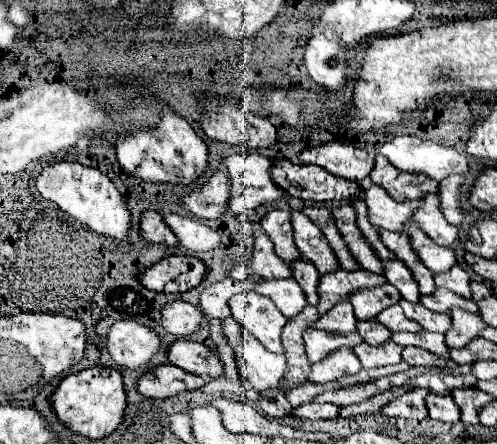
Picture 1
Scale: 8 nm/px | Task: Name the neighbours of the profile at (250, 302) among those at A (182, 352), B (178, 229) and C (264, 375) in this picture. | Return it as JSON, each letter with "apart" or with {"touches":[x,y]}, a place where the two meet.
{"A":"apart","B":"apart","C":{"touches":[261,344]}}

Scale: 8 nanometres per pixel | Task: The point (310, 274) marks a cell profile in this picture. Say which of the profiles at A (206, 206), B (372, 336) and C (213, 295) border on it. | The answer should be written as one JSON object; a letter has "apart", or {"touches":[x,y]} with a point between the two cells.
{"A":"apart","B":"apart","C":"apart"}

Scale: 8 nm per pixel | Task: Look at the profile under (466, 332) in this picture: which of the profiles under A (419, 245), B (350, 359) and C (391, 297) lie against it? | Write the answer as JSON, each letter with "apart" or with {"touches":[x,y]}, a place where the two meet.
{"A":"apart","B":"apart","C":"apart"}

